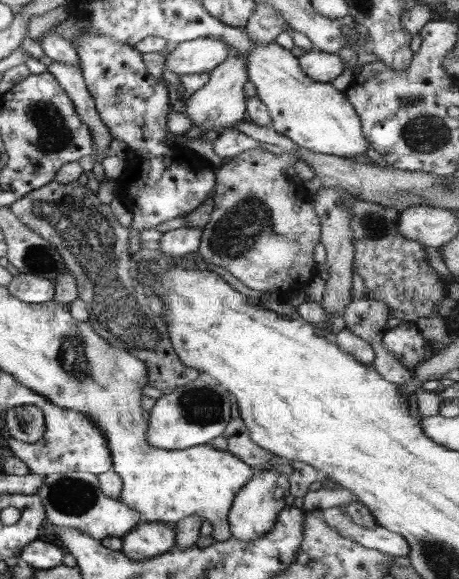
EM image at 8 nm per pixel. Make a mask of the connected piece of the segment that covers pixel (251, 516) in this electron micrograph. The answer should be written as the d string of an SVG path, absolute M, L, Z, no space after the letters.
M253 467L253 470L254 474L250 477L250 480L236 493L227 516L232 537L248 542L256 540L259 536L272 530L278 513L286 507L285 499L289 495L290 488L288 477L281 472L260 470L256 467Z

